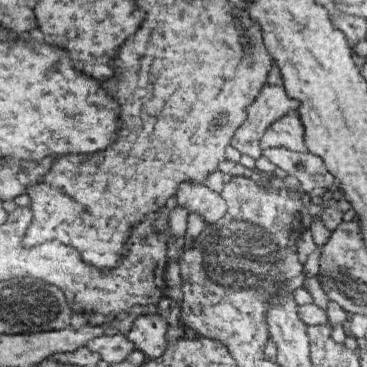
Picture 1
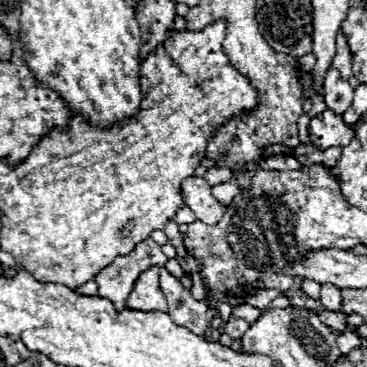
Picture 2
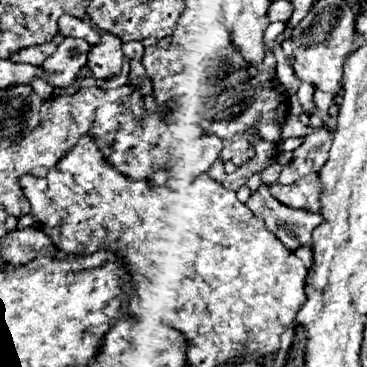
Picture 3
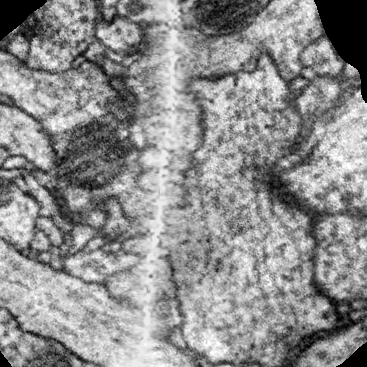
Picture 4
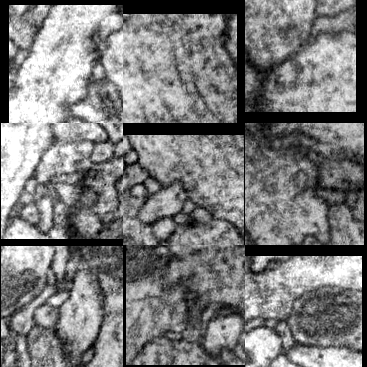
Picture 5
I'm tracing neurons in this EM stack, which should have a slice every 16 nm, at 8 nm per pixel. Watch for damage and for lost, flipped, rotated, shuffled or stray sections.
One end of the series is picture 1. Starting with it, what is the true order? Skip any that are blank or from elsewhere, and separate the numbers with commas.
1, 2, 3, 4, 5

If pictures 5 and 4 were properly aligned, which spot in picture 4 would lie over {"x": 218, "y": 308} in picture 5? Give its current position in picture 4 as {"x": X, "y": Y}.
{"x": 131, "y": 56}

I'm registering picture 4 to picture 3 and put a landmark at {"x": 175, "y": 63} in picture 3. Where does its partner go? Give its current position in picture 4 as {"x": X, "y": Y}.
{"x": 82, "y": 92}

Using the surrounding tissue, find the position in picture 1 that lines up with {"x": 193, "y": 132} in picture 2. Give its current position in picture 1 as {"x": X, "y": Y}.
{"x": 133, "y": 200}

